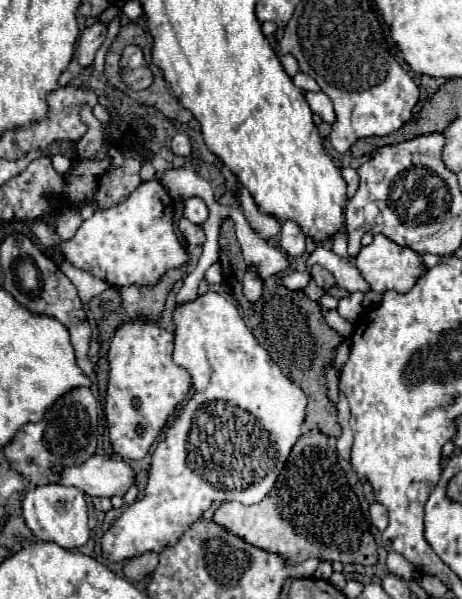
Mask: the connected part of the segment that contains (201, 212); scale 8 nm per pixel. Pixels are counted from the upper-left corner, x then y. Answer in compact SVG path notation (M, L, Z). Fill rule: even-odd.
M187 197L185 199L185 217L191 223L203 225L205 219L207 219L207 205L205 205L205 201L201 197Z

